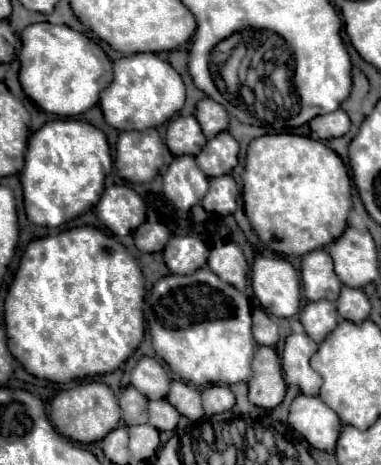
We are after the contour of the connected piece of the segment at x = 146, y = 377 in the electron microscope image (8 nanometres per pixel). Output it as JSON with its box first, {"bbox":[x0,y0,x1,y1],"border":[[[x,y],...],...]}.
{"bbox":[132,357,170,399],"border":[[[142,357],[136,367],[132,369],[132,385],[140,389],[148,399],[164,399],[168,393],[170,377],[166,375],[164,367],[152,359],[152,357]]]}

